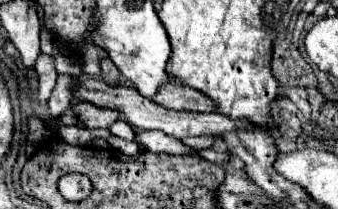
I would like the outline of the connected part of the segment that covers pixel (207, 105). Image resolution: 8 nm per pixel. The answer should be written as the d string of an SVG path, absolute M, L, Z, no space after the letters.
M178 83L162 85L162 89L154 97L154 103L160 103L168 109L178 109L178 111L202 111L202 113L216 111L214 101L210 101L210 97L206 97L204 93L198 93L198 89L190 89Z

